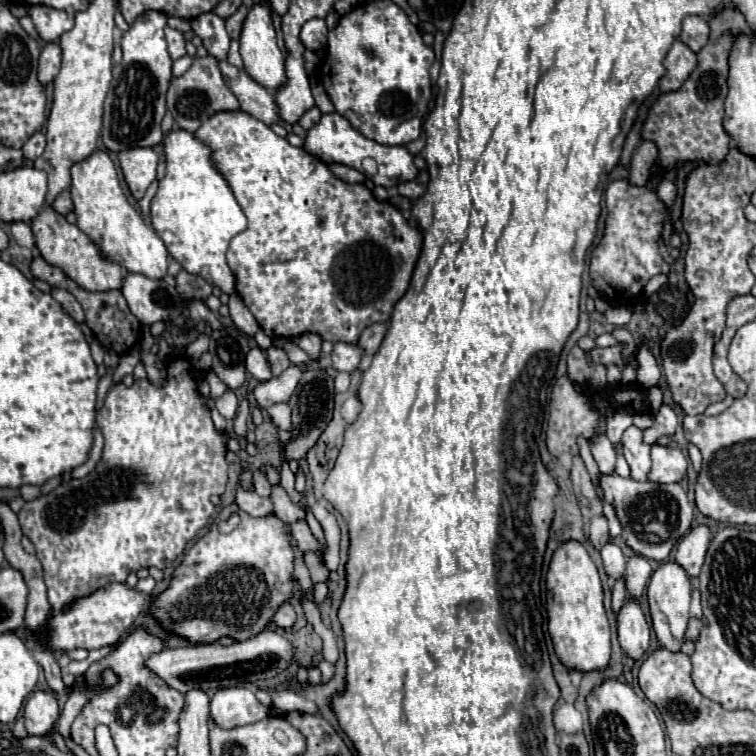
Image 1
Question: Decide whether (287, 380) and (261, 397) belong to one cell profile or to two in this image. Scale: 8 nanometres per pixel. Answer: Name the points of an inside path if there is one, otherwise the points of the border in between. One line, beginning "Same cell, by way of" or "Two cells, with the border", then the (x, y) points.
Same cell, by way of (273, 389)

